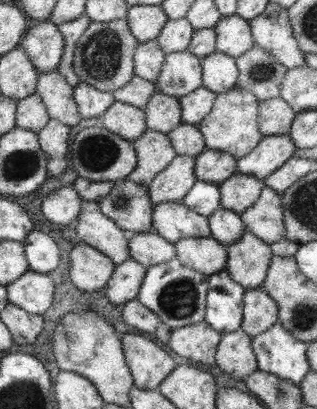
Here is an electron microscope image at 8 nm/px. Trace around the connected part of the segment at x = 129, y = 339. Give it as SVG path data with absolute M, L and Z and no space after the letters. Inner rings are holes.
M129 333L122 335L121 341L133 373L135 387L156 391L169 378L169 374L177 369L178 362L156 342Z

